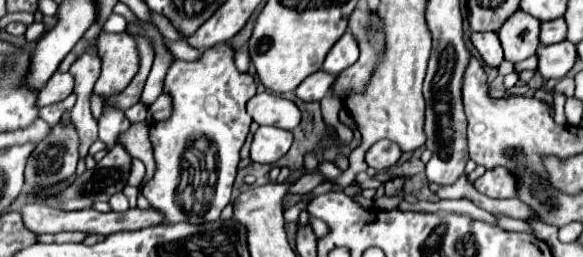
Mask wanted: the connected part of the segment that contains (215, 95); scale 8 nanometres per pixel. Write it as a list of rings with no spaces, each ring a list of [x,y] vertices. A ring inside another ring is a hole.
[[[221,44],[205,50],[197,62],[177,60],[167,72],[165,90],[173,96],[173,114],[169,120],[151,124],[157,170],[141,194],[153,210],[163,214],[163,224],[219,220],[221,210],[229,204],[239,150],[253,122],[245,106],[257,92],[255,80],[235,68],[231,46]]]

